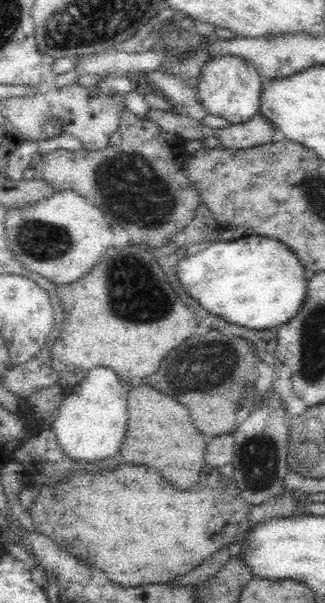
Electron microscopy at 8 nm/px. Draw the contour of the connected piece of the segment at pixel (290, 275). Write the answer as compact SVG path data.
M228 234L223 240L208 244L203 250L196 249L195 253L188 254L181 262L177 262L175 275L183 291L197 300L207 312L232 325L253 330L277 328L293 318L301 308L301 302L305 300L309 280L309 273L285 244L261 235L234 237Z

